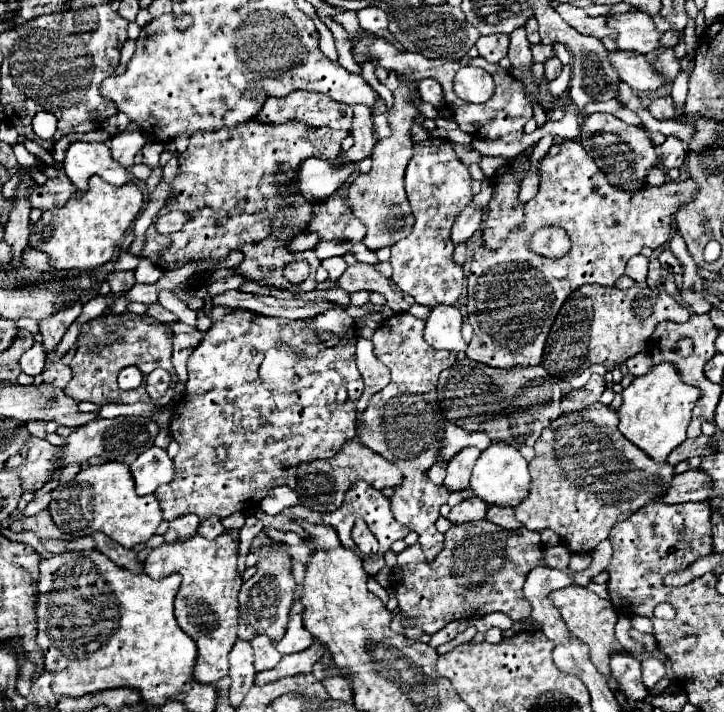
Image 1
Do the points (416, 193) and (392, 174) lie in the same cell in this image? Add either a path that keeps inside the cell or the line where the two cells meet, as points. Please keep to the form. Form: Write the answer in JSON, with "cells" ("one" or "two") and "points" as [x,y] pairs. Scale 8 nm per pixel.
{"cells":"two","points":[[411,233],[414,218],[412,208],[407,200],[404,181],[409,160],[411,160],[414,154],[414,143]]}

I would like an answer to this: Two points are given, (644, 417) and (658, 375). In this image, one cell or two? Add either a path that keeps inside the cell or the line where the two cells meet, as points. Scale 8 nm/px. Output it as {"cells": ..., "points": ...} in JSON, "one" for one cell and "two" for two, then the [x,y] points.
{"cells":"one","points":[[652,396]]}

